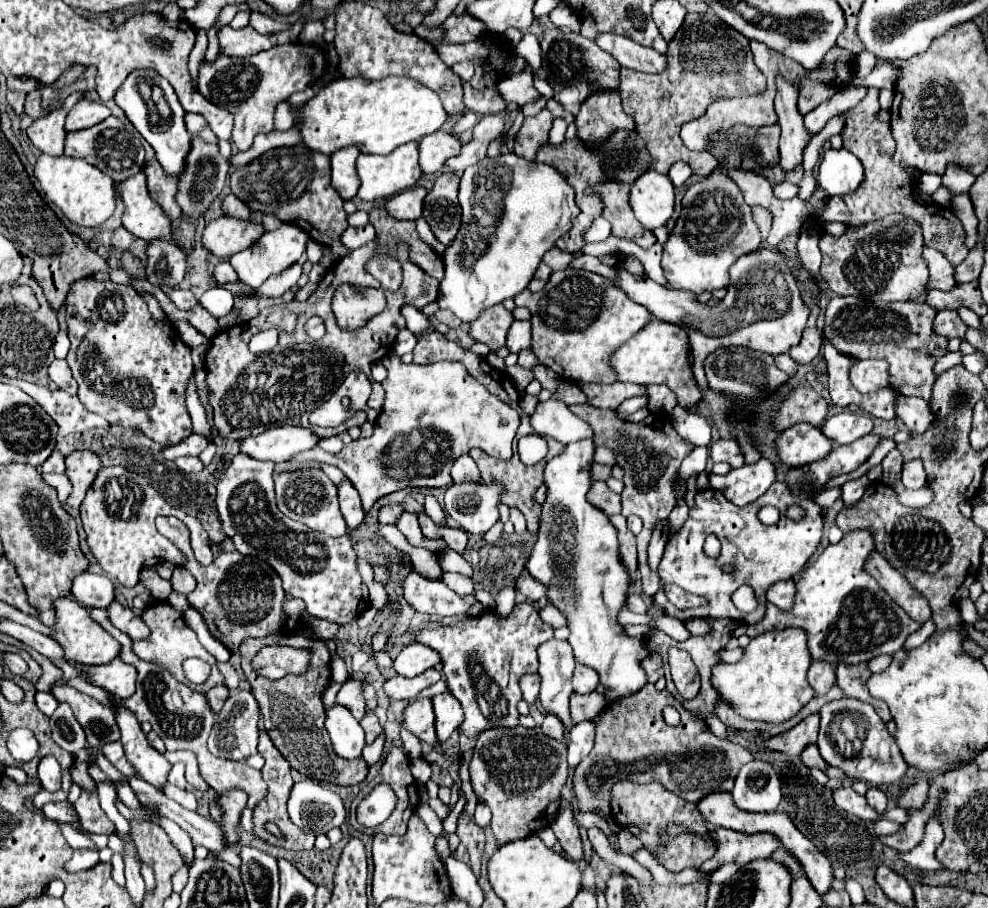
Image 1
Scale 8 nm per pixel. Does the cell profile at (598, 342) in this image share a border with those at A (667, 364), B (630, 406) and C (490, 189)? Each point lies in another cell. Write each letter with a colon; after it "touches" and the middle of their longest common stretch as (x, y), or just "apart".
A: touches (623, 344)
B: apart
C: touches (520, 292)

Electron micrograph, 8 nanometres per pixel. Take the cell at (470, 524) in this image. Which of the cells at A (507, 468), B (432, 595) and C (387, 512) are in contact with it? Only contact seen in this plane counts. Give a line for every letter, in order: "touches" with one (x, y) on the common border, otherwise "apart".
A: touches (497, 484)
B: apart
C: apart

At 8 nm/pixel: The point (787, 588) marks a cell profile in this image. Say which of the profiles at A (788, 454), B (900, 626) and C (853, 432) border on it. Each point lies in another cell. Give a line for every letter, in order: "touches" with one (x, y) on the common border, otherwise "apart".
A: apart
B: touches (793, 603)
C: apart

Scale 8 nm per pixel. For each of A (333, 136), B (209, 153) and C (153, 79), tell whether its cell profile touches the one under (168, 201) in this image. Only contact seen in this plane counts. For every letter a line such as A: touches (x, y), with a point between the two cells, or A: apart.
A: apart
B: touches (175, 197)
C: touches (163, 170)

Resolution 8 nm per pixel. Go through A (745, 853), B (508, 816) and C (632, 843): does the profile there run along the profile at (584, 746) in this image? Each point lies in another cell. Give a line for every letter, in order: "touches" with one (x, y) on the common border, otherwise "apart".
A: apart
B: touches (566, 754)
C: apart

